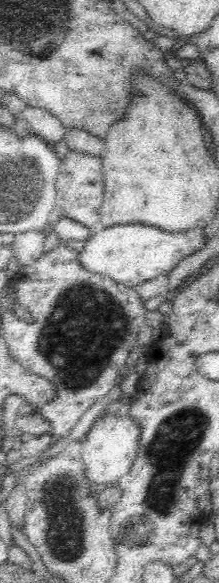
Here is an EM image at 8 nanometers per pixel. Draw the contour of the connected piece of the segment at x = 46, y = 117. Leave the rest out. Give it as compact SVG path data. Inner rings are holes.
M27 107L21 116L26 122L27 131L43 139L49 146L55 148L58 142L64 140L67 128L59 118L47 112L47 109Z

